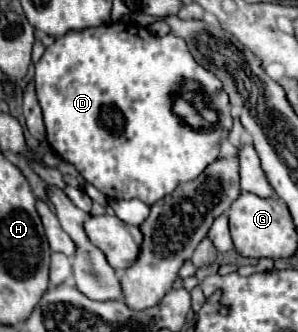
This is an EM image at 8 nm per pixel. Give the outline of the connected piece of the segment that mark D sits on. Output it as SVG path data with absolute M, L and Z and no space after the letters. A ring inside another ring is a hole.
M109 23L83 31L69 31L55 39L35 63L37 99L43 109L47 143L67 163L71 163L87 183L97 187L109 199L141 199L147 205L169 195L177 185L193 181L207 165L211 165L219 151L217 143L227 137L227 121L231 103L223 91L223 83L205 67L201 67L187 49L185 39L169 33L157 37L147 33L145 27ZM179 79L195 79L207 91L207 103L219 113L219 127L209 131L191 131L183 127L179 117L171 111L171 91L179 87Z

